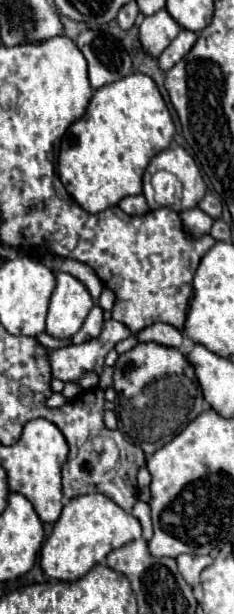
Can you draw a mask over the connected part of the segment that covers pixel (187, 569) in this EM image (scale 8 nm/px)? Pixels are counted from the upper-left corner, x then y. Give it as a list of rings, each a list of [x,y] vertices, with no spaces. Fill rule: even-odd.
[[[180,555],[176,557],[178,561],[178,569],[182,573],[182,577],[188,581],[188,585],[196,587],[200,583],[200,573],[212,563],[212,559],[208,555],[204,557],[196,557],[196,555]]]

